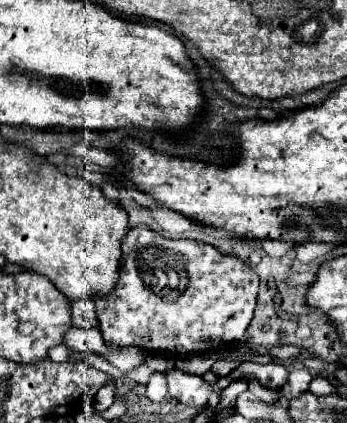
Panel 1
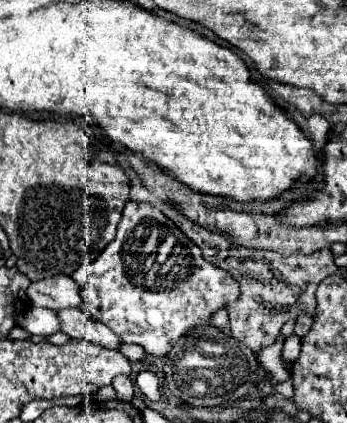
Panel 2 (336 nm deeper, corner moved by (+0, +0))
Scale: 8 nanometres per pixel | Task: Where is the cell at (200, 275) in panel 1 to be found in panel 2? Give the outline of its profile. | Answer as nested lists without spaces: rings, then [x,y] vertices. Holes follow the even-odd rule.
[[[129,201],[129,203],[125,205],[125,209],[123,209],[123,219],[121,219],[121,223],[119,223],[119,227],[117,227],[115,239],[105,247],[105,251],[99,255],[99,259],[95,259],[95,263],[87,263],[87,265],[79,267],[79,269],[73,273],[73,279],[77,281],[79,291],[81,291],[81,297],[83,297],[81,307],[83,307],[85,313],[89,313],[91,319],[95,319],[95,321],[107,325],[115,335],[119,335],[119,339],[123,339],[123,343],[137,343],[137,345],[141,345],[141,347],[143,347],[149,355],[153,355],[153,357],[167,357],[169,351],[173,349],[173,345],[175,345],[183,335],[187,335],[189,331],[193,331],[197,325],[207,327],[207,325],[211,323],[211,317],[213,317],[215,311],[219,311],[219,309],[227,307],[227,303],[233,303],[233,301],[239,299],[239,281],[237,281],[237,279],[233,279],[231,275],[227,275],[225,269],[219,269],[219,267],[207,263],[207,261],[203,259],[203,255],[201,255],[201,249],[199,249],[179,227],[175,227],[157,207],[153,207],[153,205],[149,205],[149,203],[135,203],[135,201]]]

